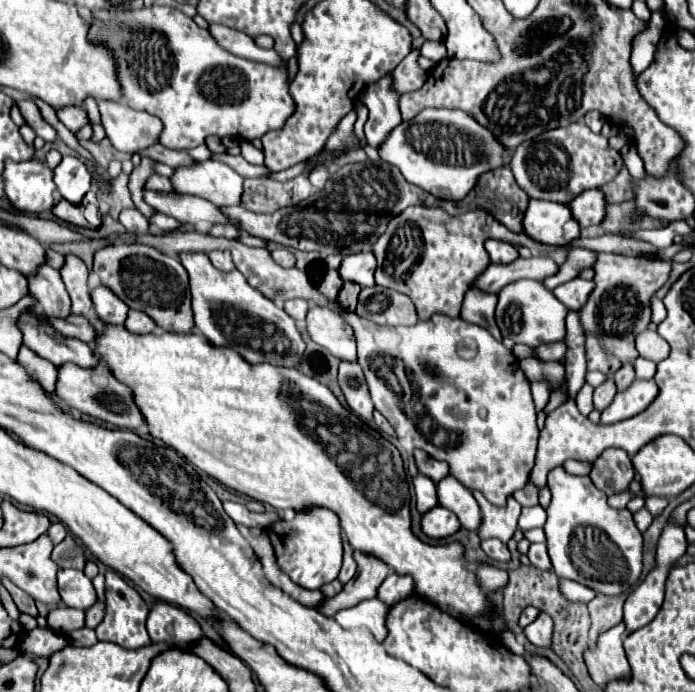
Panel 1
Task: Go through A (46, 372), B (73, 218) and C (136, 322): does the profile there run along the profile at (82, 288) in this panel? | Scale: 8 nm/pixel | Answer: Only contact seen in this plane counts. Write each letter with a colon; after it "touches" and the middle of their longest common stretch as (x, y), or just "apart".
A: apart
B: apart
C: apart

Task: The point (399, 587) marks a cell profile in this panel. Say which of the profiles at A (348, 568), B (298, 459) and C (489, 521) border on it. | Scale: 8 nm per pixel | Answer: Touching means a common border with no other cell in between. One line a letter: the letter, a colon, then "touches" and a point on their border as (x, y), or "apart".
A: apart
B: touches (411, 576)
C: apart

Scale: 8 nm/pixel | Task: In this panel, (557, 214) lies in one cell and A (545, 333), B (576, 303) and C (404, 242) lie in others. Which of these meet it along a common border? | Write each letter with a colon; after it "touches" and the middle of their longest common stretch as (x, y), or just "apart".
A: apart
B: apart
C: touches (539, 242)

